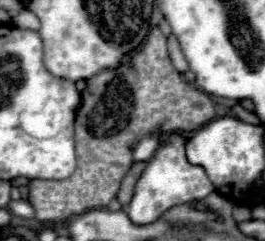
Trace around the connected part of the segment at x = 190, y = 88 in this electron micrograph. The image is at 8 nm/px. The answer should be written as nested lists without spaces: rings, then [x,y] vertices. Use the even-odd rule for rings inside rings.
[[[152,27],[150,35],[144,41],[144,49],[134,53],[128,63],[122,63],[118,69],[98,73],[88,81],[88,89],[82,93],[82,105],[76,113],[78,167],[72,173],[72,177],[64,181],[44,181],[44,179],[30,181],[28,199],[36,209],[36,221],[38,223],[58,223],[70,215],[84,213],[86,209],[106,207],[116,197],[120,183],[132,165],[132,149],[144,135],[148,135],[156,127],[162,127],[164,135],[172,131],[192,131],[192,129],[206,125],[210,119],[214,119],[214,105],[210,97],[198,87],[182,79],[182,73],[174,69],[168,57],[166,37],[162,35],[158,27]]]

